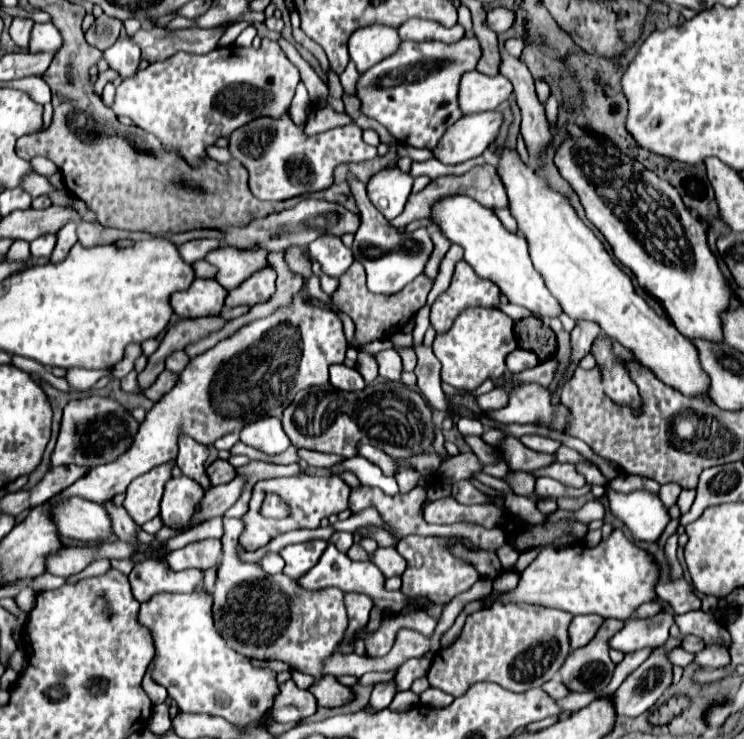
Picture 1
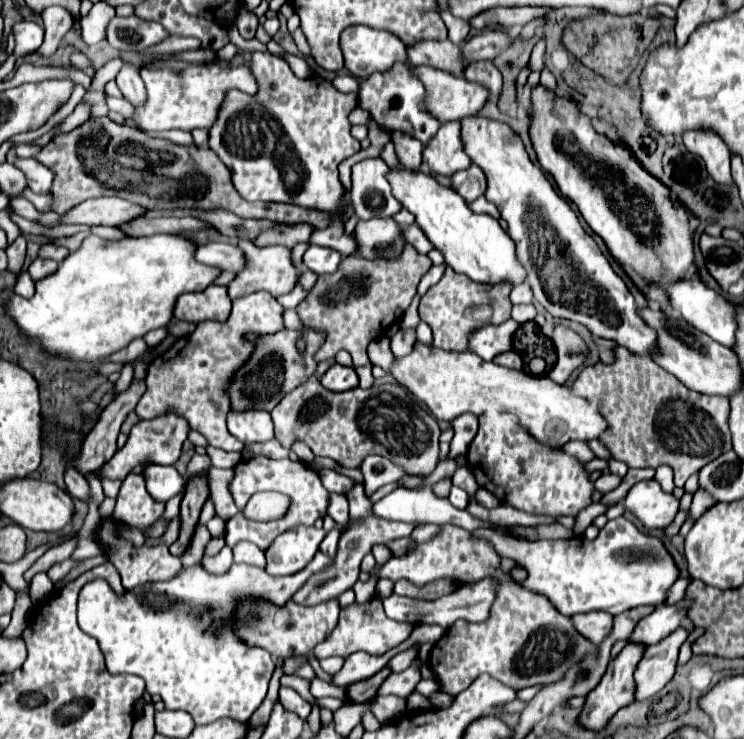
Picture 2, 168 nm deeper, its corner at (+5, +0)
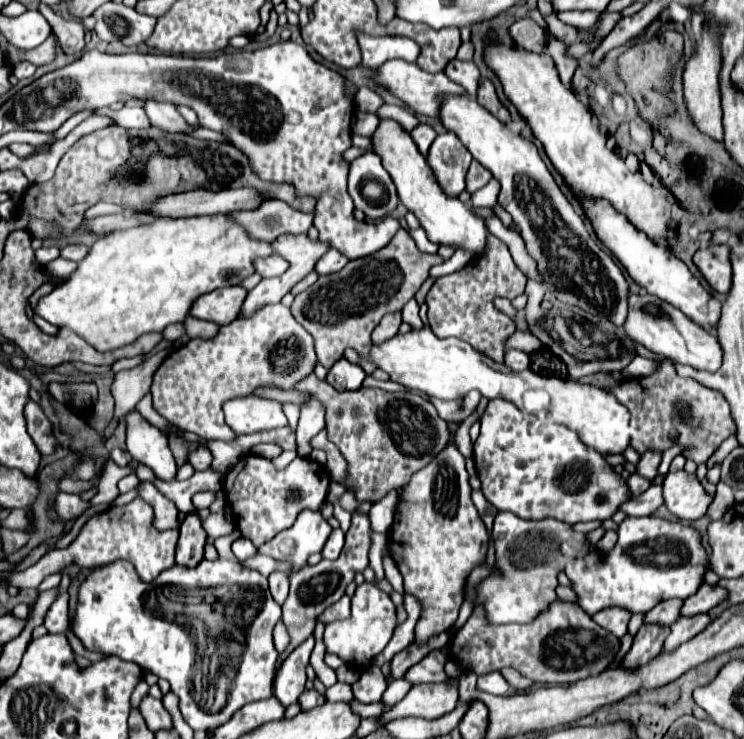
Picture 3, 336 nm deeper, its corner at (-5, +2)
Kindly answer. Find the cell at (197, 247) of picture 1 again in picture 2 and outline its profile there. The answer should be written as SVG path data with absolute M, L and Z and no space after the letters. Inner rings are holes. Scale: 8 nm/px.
M224 242L200 244L196 250L196 260L208 266L230 270L230 272L240 272L246 266L244 252L238 246L224 244Z

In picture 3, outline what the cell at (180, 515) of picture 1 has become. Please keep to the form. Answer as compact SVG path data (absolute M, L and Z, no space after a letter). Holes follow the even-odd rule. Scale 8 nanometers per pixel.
M130 412L126 416L126 424L126 444L132 458L152 468L160 480L174 480L178 466L168 448L168 436L156 426L148 424L138 412Z

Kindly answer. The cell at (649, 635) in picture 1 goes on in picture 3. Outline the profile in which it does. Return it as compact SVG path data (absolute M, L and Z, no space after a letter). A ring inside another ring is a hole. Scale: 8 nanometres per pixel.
M702 584L696 594L684 600L680 616L694 616L694 614L706 614L710 608L718 606L726 598L726 590L720 586Z

